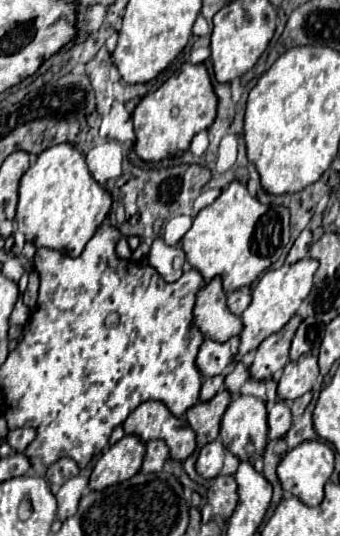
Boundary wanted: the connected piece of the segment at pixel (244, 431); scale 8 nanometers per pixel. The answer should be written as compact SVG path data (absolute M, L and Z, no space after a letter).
M240 395L222 415L220 437L224 447L238 459L254 461L268 441L266 405L254 395Z

